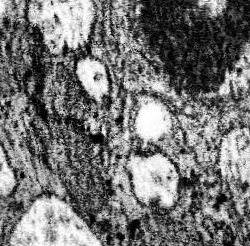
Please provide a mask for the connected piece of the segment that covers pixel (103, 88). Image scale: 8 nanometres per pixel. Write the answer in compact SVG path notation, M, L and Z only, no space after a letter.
M81 56L77 58L75 64L75 76L83 88L83 92L99 106L109 104L109 76L107 76L107 66L91 56Z

